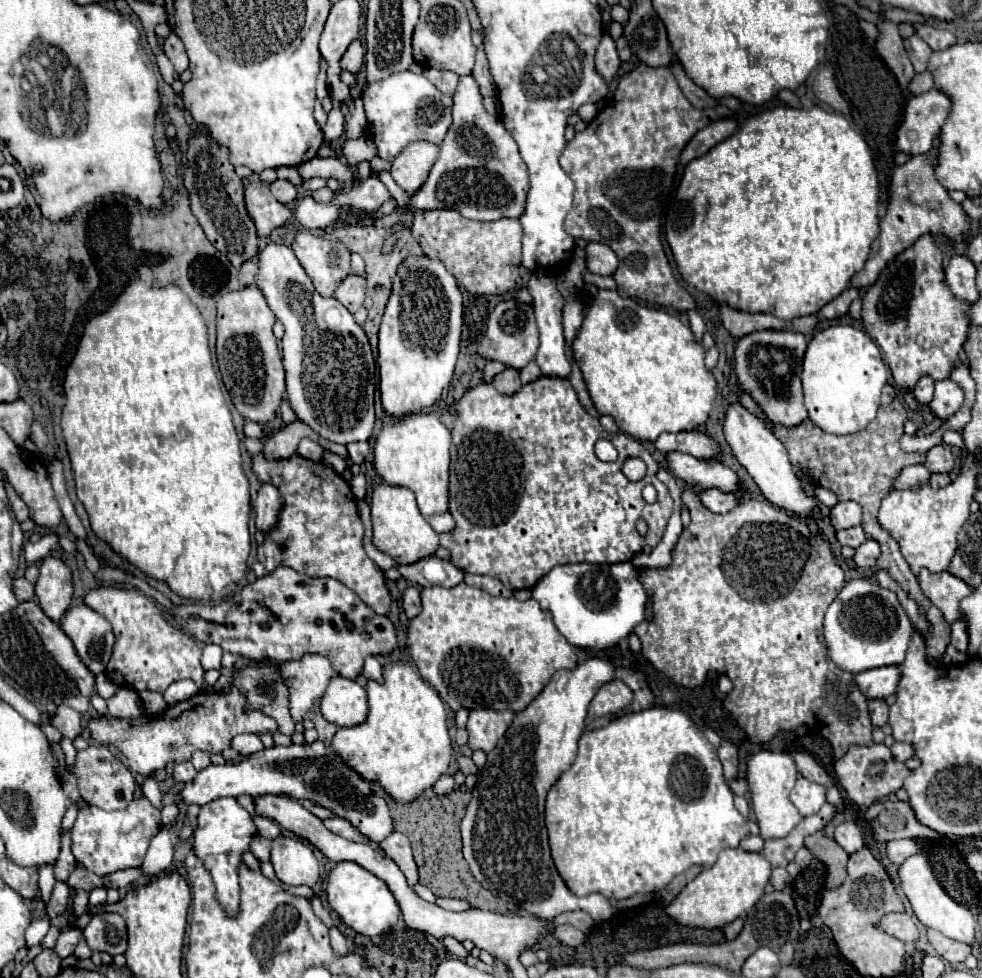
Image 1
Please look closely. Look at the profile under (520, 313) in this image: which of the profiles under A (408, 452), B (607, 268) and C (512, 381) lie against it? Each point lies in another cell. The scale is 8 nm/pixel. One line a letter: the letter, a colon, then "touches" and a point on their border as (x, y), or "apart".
A: apart
B: apart
C: touches (513, 368)

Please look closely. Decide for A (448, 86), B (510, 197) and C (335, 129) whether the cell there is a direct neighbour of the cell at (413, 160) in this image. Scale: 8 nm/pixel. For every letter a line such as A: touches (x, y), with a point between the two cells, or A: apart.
A: apart
B: touches (429, 172)
C: apart

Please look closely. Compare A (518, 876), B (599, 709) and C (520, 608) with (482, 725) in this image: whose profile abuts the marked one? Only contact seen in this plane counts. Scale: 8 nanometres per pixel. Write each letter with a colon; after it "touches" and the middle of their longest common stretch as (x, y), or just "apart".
A: touches (503, 735)
B: apart
C: touches (494, 709)

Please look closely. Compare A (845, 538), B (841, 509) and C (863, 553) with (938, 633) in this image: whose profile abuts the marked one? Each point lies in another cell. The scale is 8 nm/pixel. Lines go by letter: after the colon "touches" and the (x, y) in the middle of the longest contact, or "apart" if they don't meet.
A: touches (864, 531)
B: touches (858, 505)
C: touches (880, 550)

